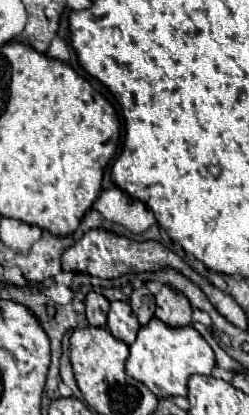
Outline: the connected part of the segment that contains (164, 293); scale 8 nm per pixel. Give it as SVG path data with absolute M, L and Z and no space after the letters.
M163 286L161 292L155 296L155 300L157 300L155 316L159 320L163 320L165 324L169 324L171 328L191 326L193 308L191 308L189 300L183 294L179 294L177 290L173 290L171 286Z

